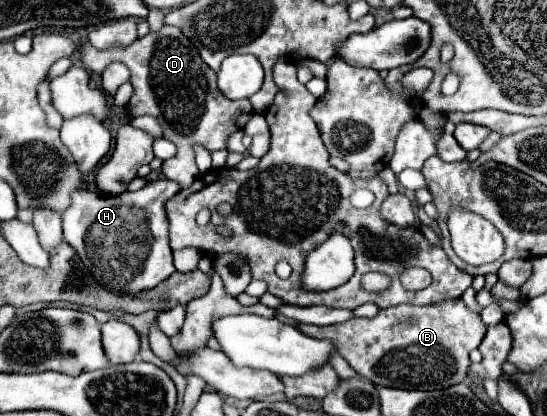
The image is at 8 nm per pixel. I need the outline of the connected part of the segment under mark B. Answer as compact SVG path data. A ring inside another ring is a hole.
M461 299L441 301L435 305L397 305L381 309L373 319L349 319L339 325L299 325L309 337L337 341L341 357L365 379L375 385L397 389L447 389L463 383L469 373L469 354L479 347L487 325L481 317L465 307ZM385 355L385 363L383 363Z

